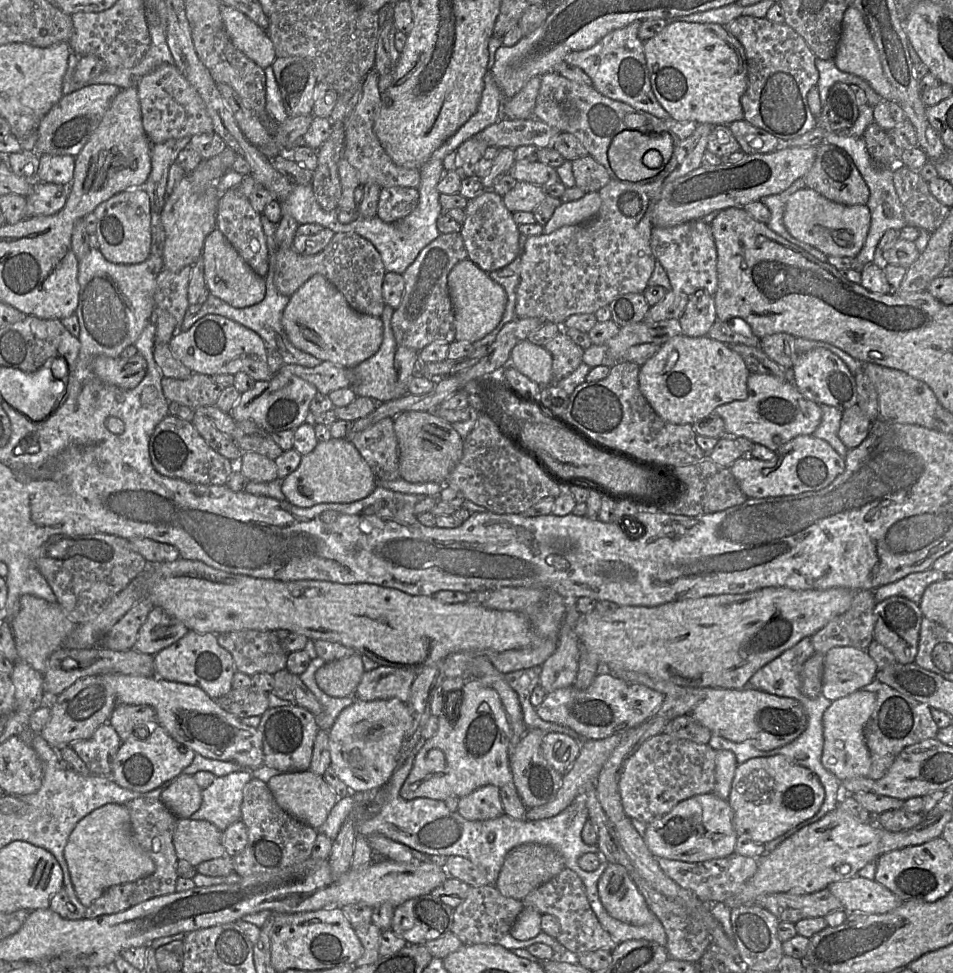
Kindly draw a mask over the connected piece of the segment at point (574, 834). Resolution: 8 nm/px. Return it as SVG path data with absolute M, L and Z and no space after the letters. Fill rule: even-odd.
M421 738L404 763L397 767L384 788L385 801L377 813L368 817L365 816L365 808L373 802L375 792L352 792L344 798L338 799L326 821L317 829L318 833L322 833L333 840L342 824L352 814L356 820L356 833L363 837L367 838L372 834L379 833L432 857L455 856L466 858L486 871L487 879L491 885L494 885L505 857L512 848L524 843L548 845L561 854L565 867L574 871L581 879L589 904L599 923L617 944L628 940L644 939L666 946L666 932L657 917L649 924L638 926L615 919L606 911L599 898L597 885L601 875L607 868L607 862L602 861L598 868L591 872L584 871L578 865L578 858L582 855L598 853L596 844L586 844L581 838L581 831L588 819L585 792L584 796L578 796L559 814L548 819L536 821L519 820L502 814L494 819L469 821L458 812L450 811L444 801L429 798L405 800L400 795L402 785L413 767L414 758L425 742L426 740Z

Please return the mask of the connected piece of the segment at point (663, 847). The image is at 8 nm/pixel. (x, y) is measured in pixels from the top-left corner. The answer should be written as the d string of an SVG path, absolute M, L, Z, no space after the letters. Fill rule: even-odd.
M713 793L699 794L679 802L669 813L647 824L644 841L658 858L701 862L734 853L737 833L729 802Z

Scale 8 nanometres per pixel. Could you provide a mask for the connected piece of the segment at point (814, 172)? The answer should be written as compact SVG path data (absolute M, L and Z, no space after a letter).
M822 143L816 147L815 161L803 178L806 187L839 204L866 205L869 199L869 188L852 157L844 149L832 144Z

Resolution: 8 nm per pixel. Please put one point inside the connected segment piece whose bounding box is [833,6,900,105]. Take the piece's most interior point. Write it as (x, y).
(856, 53)

